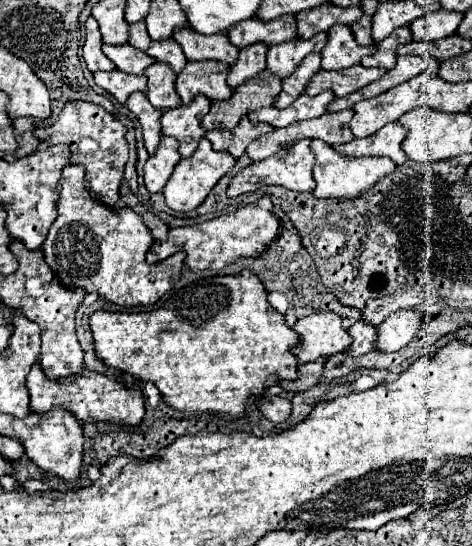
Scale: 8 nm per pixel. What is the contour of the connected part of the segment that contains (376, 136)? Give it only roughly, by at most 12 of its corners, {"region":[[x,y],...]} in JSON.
{"region":[[390,122],[368,138],[334,148],[346,156],[408,160],[402,140],[408,130]]}

